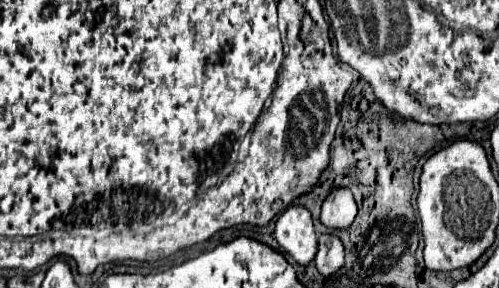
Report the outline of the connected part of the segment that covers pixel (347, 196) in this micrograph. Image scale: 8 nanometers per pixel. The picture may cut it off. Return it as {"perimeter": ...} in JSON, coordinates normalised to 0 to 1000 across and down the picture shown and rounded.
{"perimeter":[[[681,646],[681,653],[669,653],[653,681],[653,694],[645,708],[641,764],[657,792],[697,792],[705,778],[713,736],[717,736],[717,722],[713,722],[701,653]]]}

